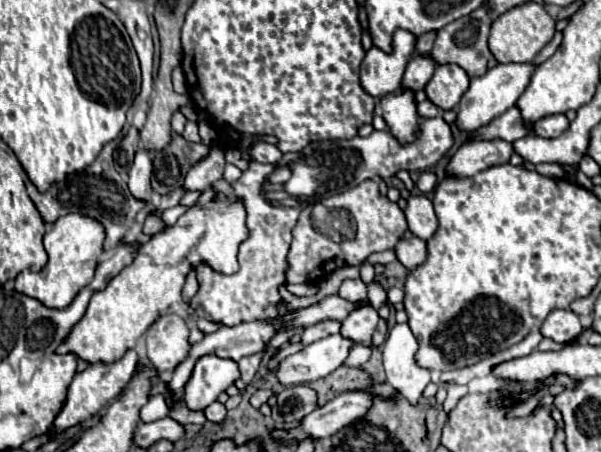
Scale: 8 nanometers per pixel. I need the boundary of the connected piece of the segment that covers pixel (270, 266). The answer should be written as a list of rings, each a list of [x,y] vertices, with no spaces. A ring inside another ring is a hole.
[[[250,162],[248,170],[242,172],[242,176],[234,182],[232,192],[228,194],[232,202],[236,200],[244,202],[248,238],[240,244],[240,250],[238,250],[238,264],[240,264],[238,272],[226,276],[226,274],[212,270],[204,262],[196,266],[200,290],[196,292],[190,304],[202,318],[222,322],[224,326],[236,326],[240,322],[252,322],[258,318],[276,318],[278,314],[282,314],[276,308],[276,304],[280,302],[278,286],[286,282],[286,276],[284,276],[288,268],[286,254],[288,254],[290,240],[292,240],[292,228],[298,220],[298,208],[274,206],[272,202],[266,200],[262,186],[272,172],[274,172],[274,164]],[[266,216],[272,216],[274,222],[272,224],[266,222]]]

